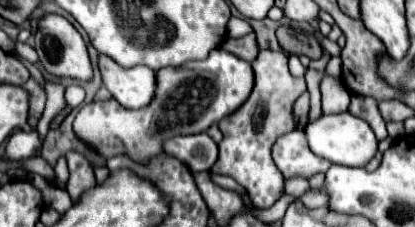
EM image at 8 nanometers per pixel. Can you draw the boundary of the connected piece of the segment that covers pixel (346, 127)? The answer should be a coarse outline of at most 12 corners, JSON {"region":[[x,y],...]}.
{"region":[[322,115],[304,131],[336,165],[364,167],[378,151],[370,125]]}

